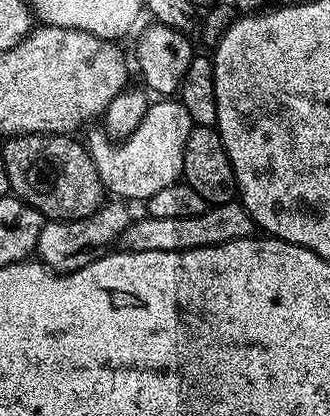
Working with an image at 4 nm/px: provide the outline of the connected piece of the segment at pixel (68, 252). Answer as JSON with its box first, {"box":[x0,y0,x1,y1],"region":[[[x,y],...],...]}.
{"box":[35,200,133,274],"region":[[[107,200],[100,206],[97,212],[90,216],[92,223],[99,222],[99,234],[90,225],[90,221],[81,222],[56,222],[44,221],[41,228],[41,236],[35,245],[35,254],[38,261],[60,274],[70,274],[73,270],[79,270],[100,257],[99,242],[103,248],[111,248],[114,242],[118,243],[121,236],[127,231],[133,221],[133,214],[127,211],[128,203],[123,200]]]}

